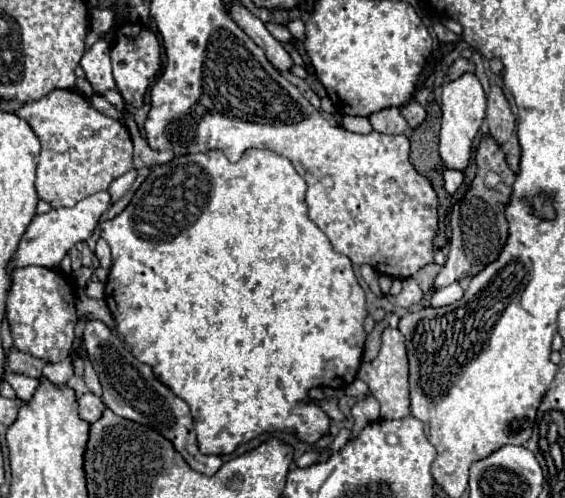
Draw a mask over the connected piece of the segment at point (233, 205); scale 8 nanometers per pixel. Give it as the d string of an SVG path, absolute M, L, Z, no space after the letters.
M249 149L237 163L229 163L221 151L207 151L197 155L175 157L173 161L159 165L151 175L141 183L131 203L121 215L99 225L101 237L109 243L113 265L109 279L105 283L105 301L111 309L111 315L117 323L117 331L123 335L125 343L131 347L131 353L157 373L157 379L163 385L169 385L177 397L181 397L189 407L195 419L195 433L199 449L205 455L229 455L243 443L249 443L261 433L291 433L307 445L315 445L323 433L329 433L329 415L309 397L313 387L329 389L347 389L357 377L363 347L367 333L363 331L363 321L367 317L365 293L357 283L357 277L351 269L351 261L335 253L327 235L307 217L305 205L307 185L303 177L295 171L289 159L273 153L271 149Z

